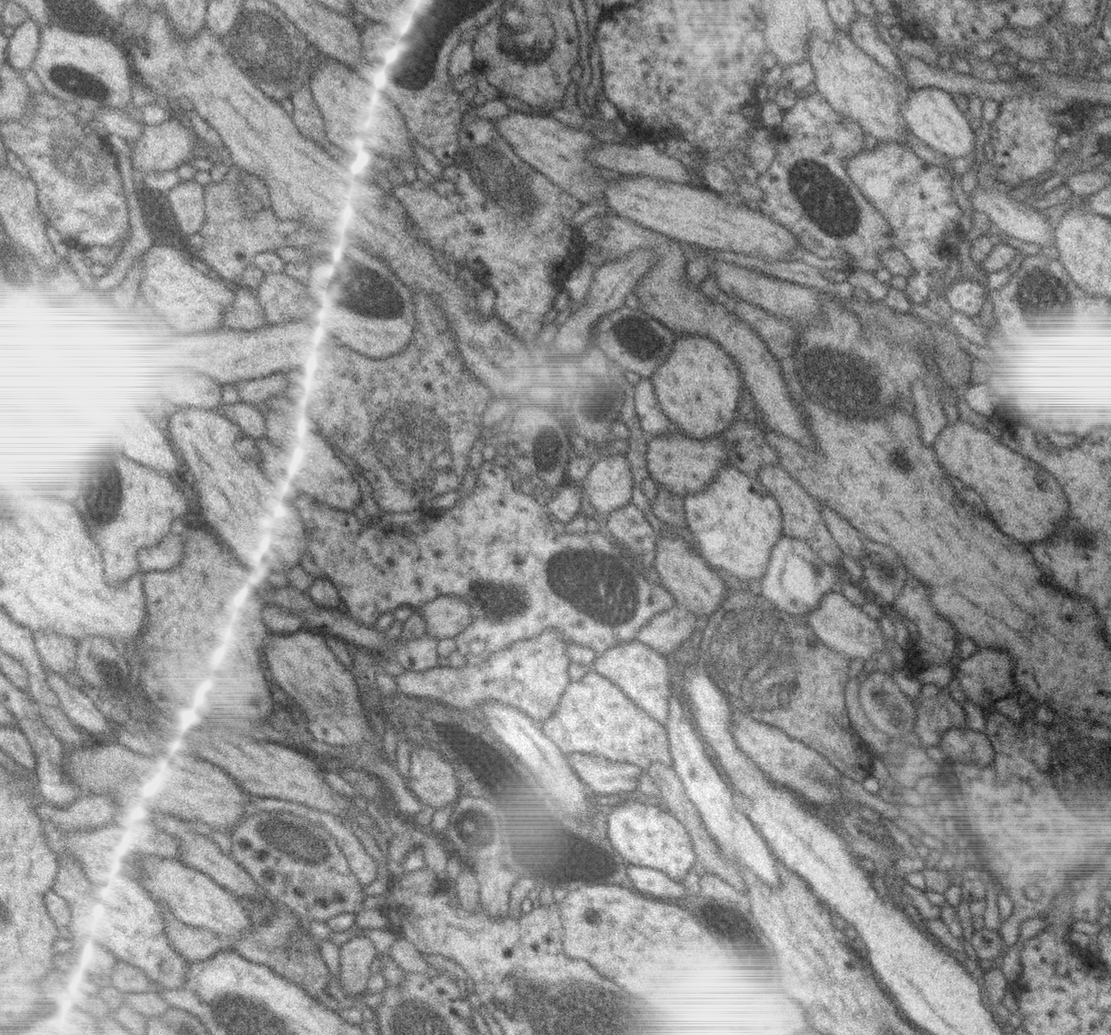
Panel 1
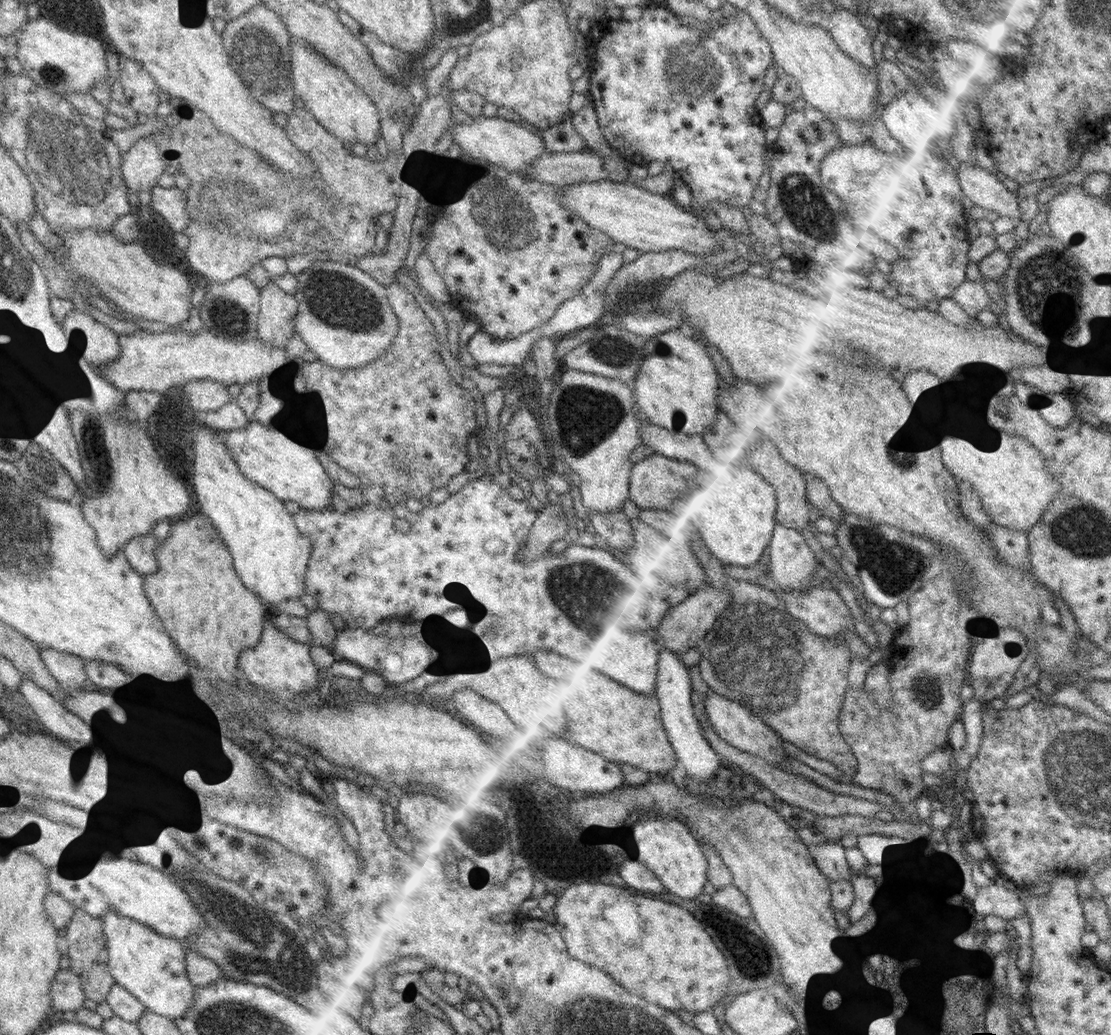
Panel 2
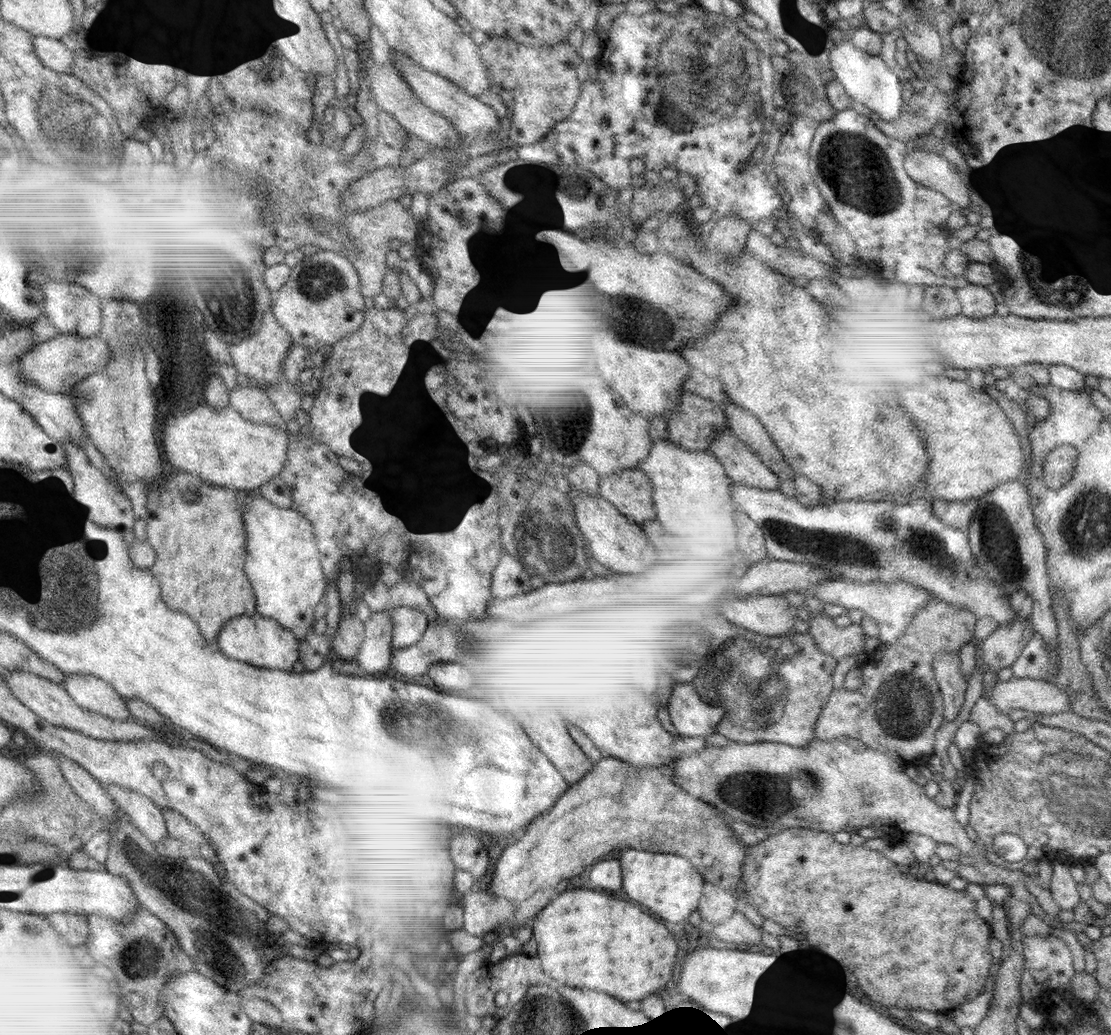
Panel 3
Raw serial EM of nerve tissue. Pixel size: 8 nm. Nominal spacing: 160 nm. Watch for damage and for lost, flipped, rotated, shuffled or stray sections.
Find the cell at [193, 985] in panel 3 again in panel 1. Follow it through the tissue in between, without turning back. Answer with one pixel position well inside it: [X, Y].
[132, 924]

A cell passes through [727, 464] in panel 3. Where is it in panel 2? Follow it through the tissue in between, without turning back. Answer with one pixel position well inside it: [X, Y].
[792, 501]

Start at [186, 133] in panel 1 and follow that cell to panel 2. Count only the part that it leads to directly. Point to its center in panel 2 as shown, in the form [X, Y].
[143, 165]

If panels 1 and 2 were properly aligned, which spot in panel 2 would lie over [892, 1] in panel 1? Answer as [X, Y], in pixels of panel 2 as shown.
[883, 17]

